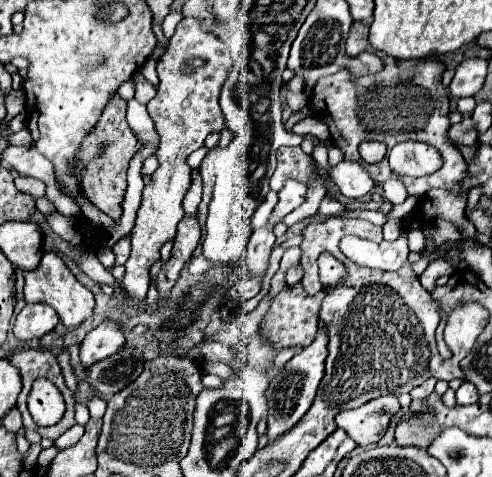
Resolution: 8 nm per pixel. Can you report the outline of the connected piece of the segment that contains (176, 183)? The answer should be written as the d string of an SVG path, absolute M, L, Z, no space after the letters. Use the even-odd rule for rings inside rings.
M183 18L177 24L175 34L169 42L169 50L157 62L161 84L157 88L157 96L147 104L147 112L159 134L159 148L155 152L159 168L151 174L151 182L143 190L143 204L137 212L137 222L131 232L131 258L125 262L125 278L121 280L121 288L131 302L129 316L137 314L139 302L143 302L147 296L149 268L155 260L159 260L161 244L175 238L177 224L183 218L181 200L191 184L191 168L187 164L187 156L193 150L201 148L209 134L221 132L225 128L225 118L219 108L219 90L231 66L233 60L229 48L217 36L205 32L195 18ZM195 56L205 58L205 66L201 66L199 72L183 74L183 64Z

